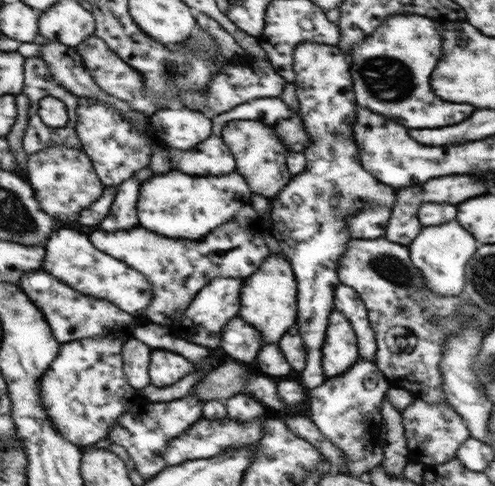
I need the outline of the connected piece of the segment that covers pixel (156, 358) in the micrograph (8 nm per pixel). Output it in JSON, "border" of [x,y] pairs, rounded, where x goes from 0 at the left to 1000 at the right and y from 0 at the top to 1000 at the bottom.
{"border":[[[307,718],[301,753],[303,788],[321,805],[335,794],[376,778],[390,761],[390,749],[364,728],[343,720]]]}

